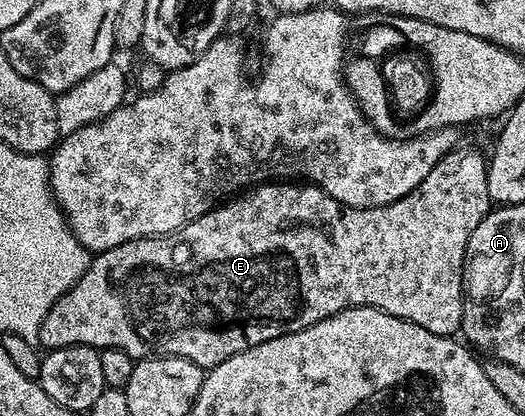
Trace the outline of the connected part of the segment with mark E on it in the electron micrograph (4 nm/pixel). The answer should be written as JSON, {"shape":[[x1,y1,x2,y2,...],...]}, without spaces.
{"shape":[[454,147,431,170,428,178,420,182,416,191,379,208,344,208,321,188,315,188,306,182,267,182,251,187,245,194,235,195,219,203,192,223,185,224,177,232,171,232,169,236,145,236,143,240,124,242,112,250,97,253,73,289,72,296,78,301,65,301,66,328,78,335,75,336,77,343,85,344,88,348,123,348,129,356,135,358,183,356,185,360,191,360,203,370,215,368,220,362,252,346,260,346,260,342,280,338,285,332,304,330,318,320,343,312,345,308,378,308,416,326,424,326,424,330,432,334,453,337,462,327,462,278,466,266,468,238,472,230,476,230,476,226,480,226,480,222,492,210,486,185,487,163,487,157,481,156,474,148]]}

